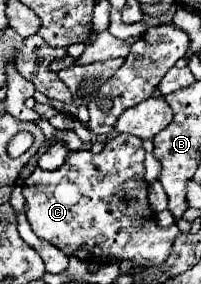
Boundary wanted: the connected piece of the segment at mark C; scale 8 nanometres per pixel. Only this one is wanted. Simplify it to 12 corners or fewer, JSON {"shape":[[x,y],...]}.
{"shape":[[141,138],[23,184],[33,232],[87,264],[161,266]]}

